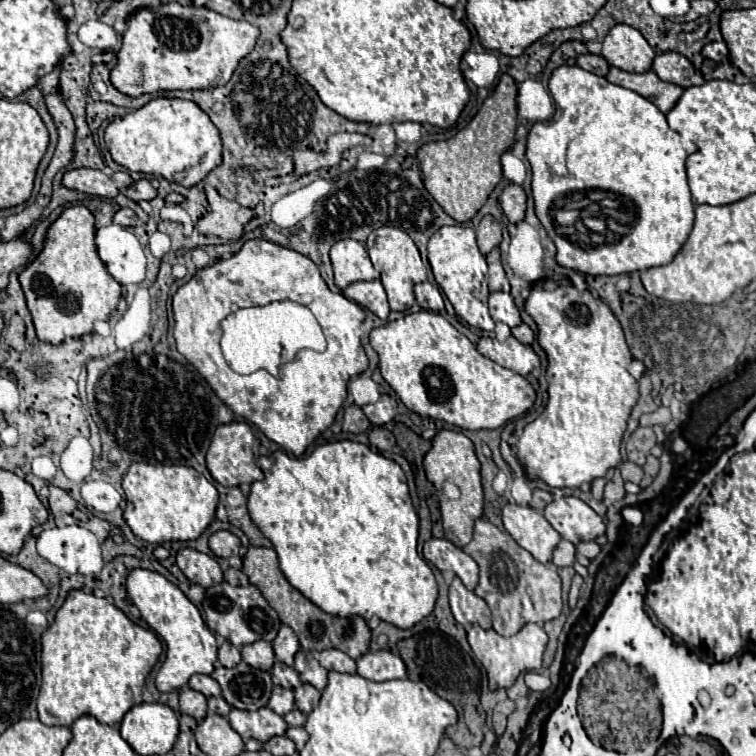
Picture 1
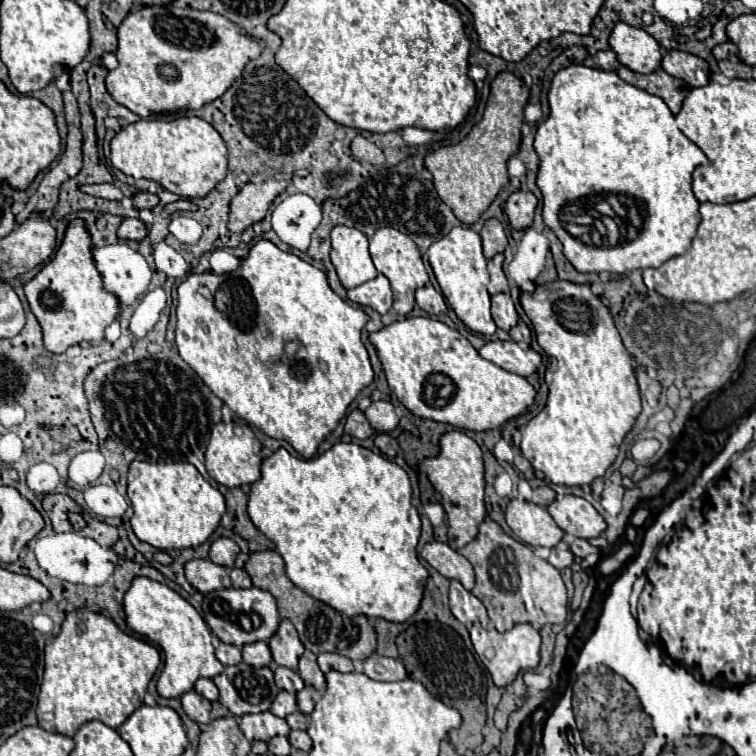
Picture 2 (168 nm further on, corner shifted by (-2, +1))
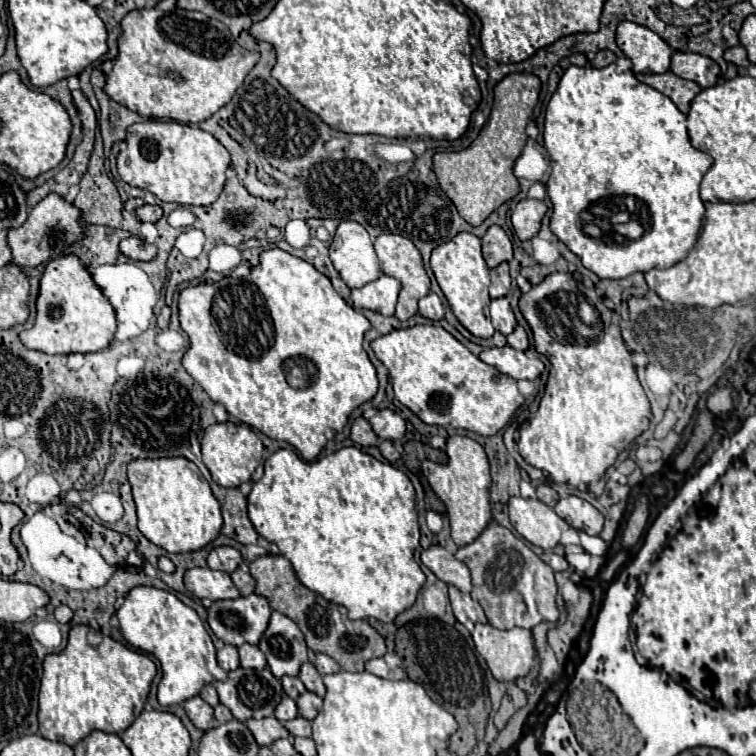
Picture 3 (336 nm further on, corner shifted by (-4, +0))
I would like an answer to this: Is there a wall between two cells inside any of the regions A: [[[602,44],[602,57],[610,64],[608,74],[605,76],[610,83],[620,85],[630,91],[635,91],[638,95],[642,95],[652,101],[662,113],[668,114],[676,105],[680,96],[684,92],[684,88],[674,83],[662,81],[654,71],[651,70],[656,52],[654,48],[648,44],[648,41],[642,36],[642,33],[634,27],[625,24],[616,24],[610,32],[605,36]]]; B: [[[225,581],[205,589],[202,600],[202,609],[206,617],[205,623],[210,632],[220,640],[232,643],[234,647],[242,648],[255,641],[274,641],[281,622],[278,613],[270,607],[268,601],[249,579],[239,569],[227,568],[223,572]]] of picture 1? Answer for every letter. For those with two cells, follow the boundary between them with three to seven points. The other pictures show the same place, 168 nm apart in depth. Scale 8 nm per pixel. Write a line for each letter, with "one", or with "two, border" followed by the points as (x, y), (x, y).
A: two, border (611, 67), (617, 66), (628, 72), (636, 73), (650, 70)
B: two, border (225, 580), (232, 585), (249, 584)

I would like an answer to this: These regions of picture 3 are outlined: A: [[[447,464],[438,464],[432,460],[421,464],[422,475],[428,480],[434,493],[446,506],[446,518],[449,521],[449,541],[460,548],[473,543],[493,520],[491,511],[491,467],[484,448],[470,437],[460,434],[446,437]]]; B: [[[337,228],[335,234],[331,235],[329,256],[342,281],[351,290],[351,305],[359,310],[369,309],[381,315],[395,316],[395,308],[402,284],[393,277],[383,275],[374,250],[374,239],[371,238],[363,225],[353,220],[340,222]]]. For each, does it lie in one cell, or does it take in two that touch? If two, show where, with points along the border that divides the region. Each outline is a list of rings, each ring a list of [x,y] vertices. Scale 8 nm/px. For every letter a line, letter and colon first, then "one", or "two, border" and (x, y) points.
A: one
B: two, border (382, 276), (366, 284), (351, 290)

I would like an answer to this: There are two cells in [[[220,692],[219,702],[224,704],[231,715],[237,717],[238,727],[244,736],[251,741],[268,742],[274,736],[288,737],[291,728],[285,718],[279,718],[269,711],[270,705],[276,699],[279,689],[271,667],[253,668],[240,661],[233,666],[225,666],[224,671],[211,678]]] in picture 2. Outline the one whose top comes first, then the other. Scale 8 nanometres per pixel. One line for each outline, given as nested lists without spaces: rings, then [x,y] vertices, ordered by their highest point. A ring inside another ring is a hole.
[[[243,661],[233,666],[225,666],[224,671],[211,680],[214,681],[220,692],[219,702],[224,704],[230,710],[231,715],[235,717],[269,710],[279,692],[271,667],[253,668]]]
[[[269,710],[258,714],[243,714],[237,717],[238,727],[251,741],[268,742],[274,736],[288,737],[291,728],[285,718],[275,716]]]

